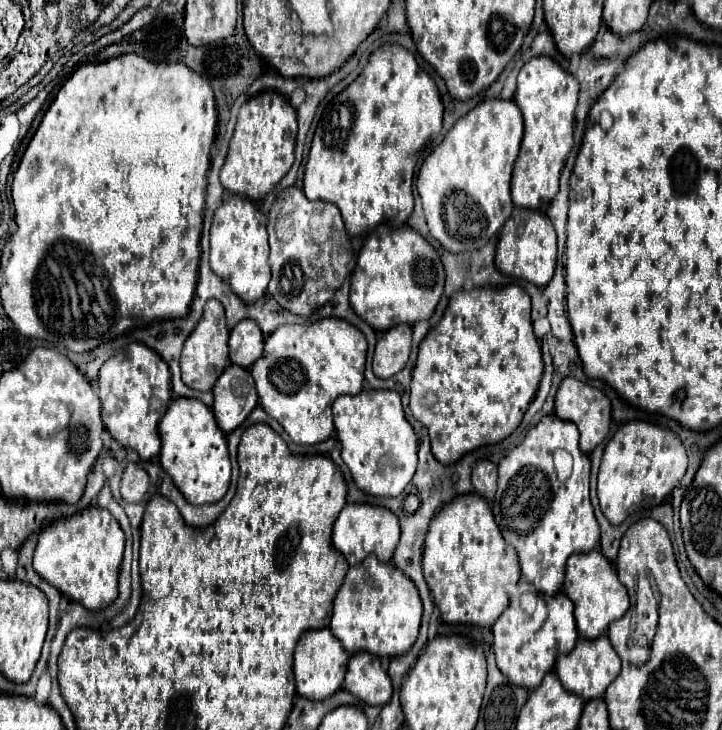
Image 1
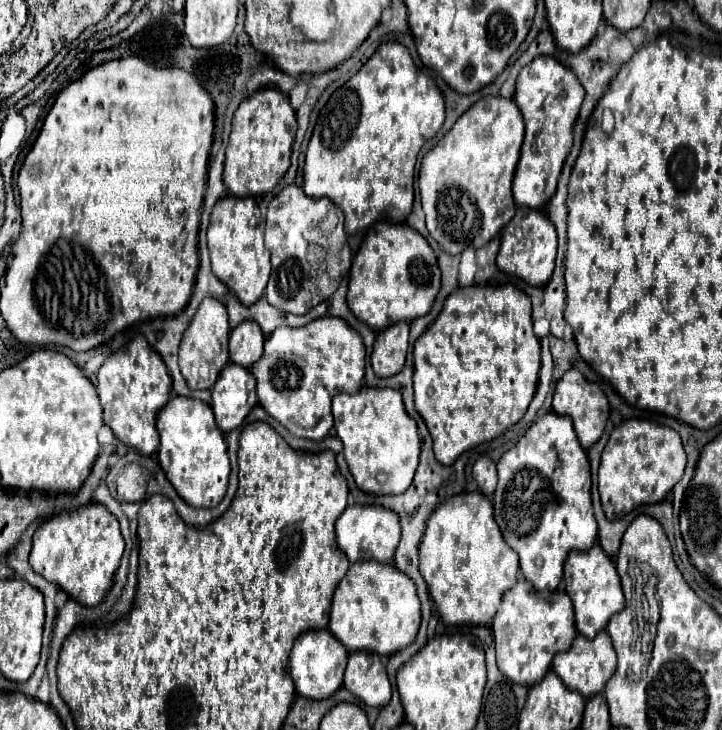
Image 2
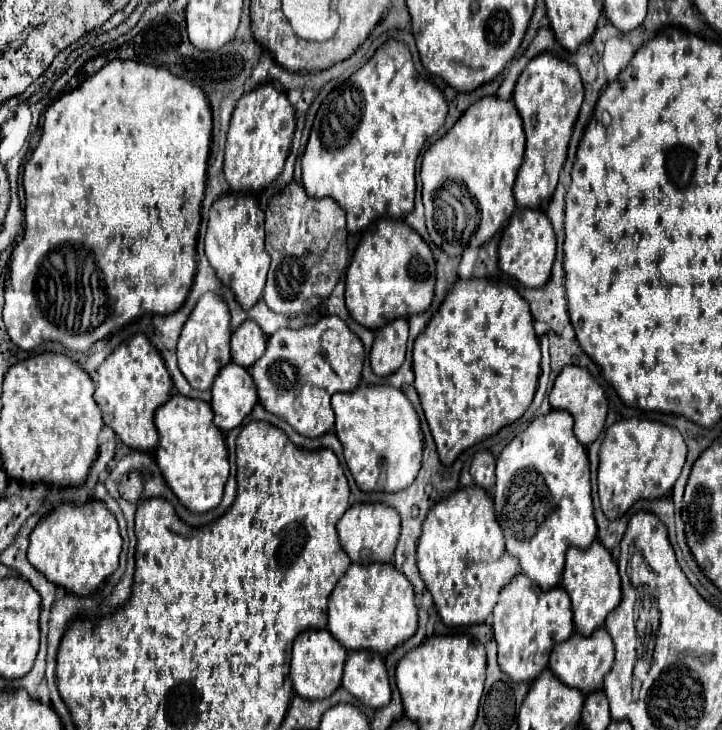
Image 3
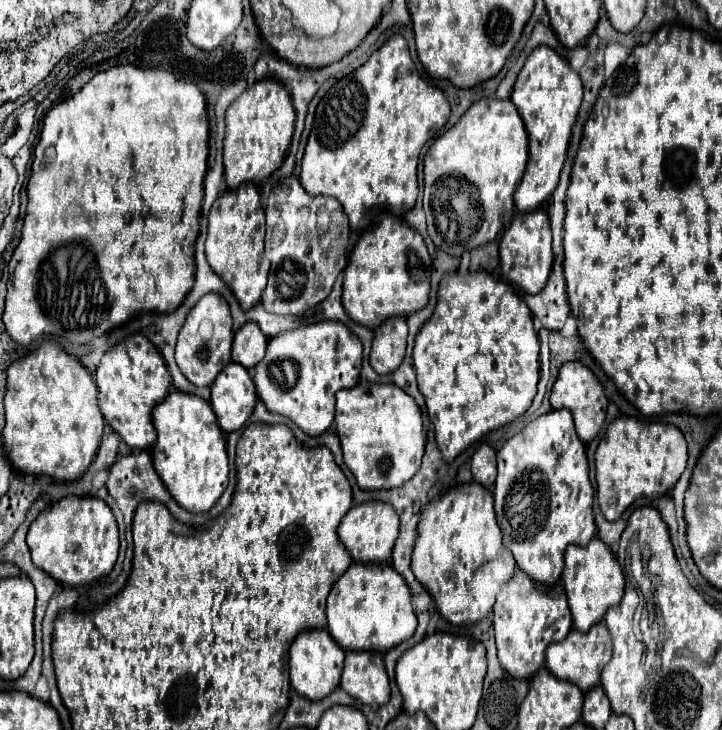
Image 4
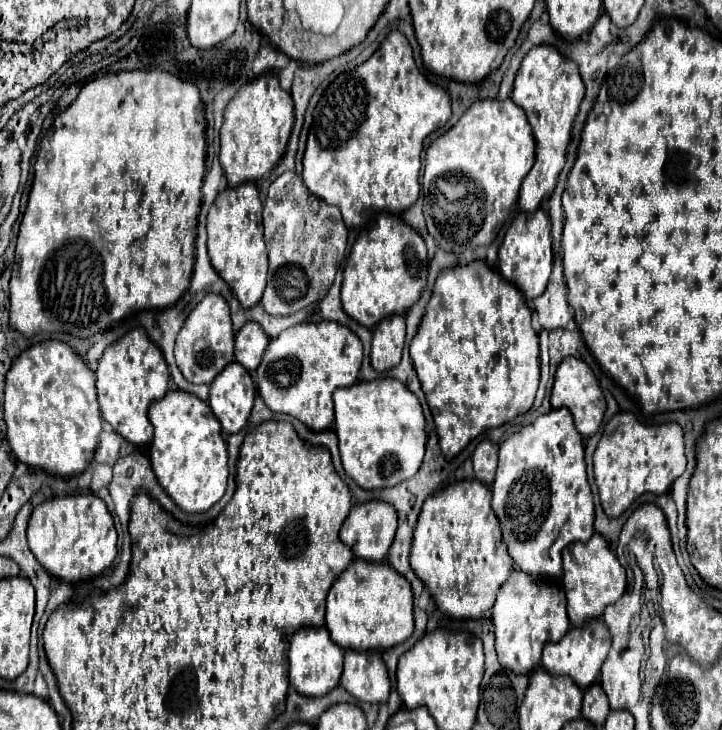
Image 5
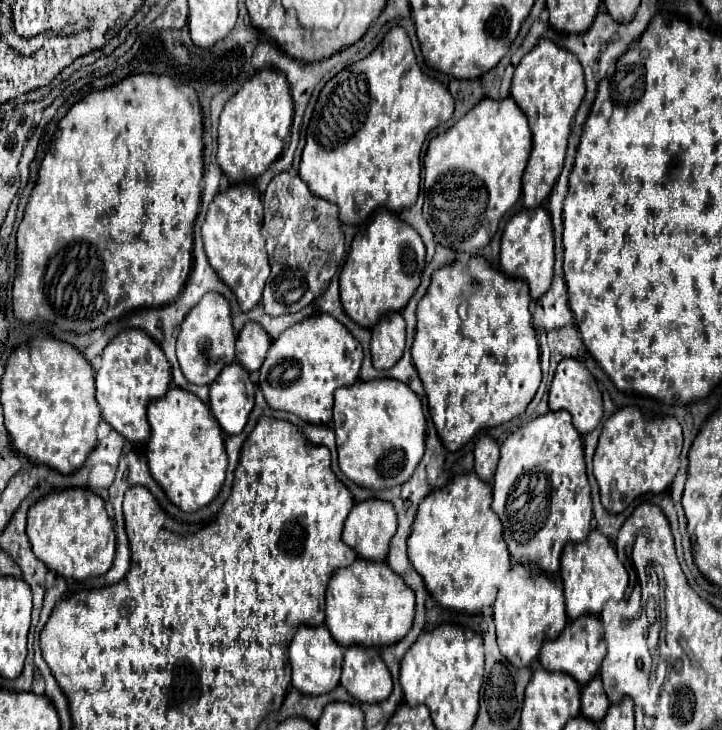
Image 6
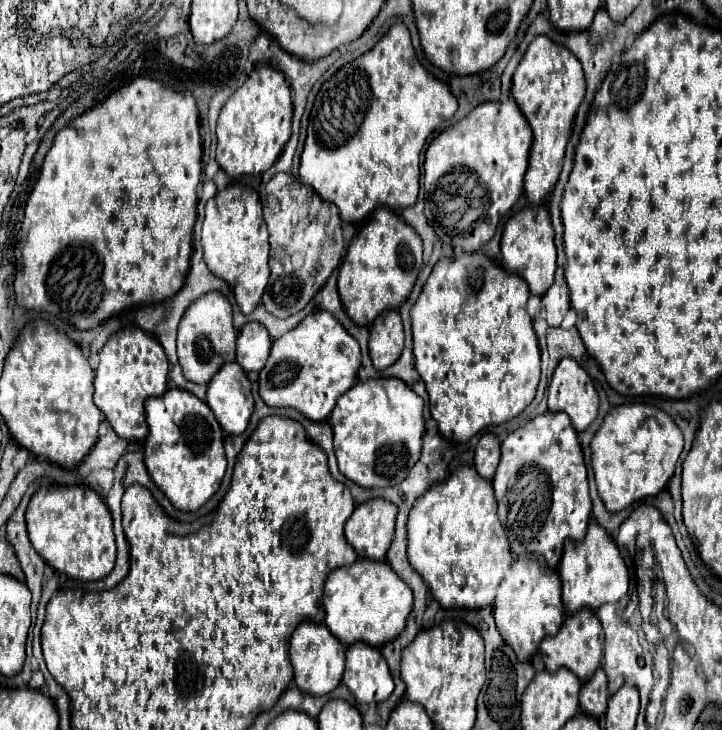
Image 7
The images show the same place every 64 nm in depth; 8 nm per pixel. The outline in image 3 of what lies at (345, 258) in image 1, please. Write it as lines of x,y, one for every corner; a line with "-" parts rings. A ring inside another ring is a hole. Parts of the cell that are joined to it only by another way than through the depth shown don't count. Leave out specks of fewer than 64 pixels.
296,182
284,186
268,202
266,252
270,254
272,264
264,288
264,300
268,308
278,314
308,314
330,296
348,268
346,212
332,198
326,198
326,208
320,204
320,200
310,198

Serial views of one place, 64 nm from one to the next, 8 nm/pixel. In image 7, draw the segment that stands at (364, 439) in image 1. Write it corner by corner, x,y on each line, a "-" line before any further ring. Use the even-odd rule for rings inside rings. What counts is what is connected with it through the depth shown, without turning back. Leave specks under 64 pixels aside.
370,378
356,382
336,400
336,408
330,414
330,424
334,430
334,454
340,472
362,488
386,488
400,484
420,458
424,436
422,406
422,398
400,378

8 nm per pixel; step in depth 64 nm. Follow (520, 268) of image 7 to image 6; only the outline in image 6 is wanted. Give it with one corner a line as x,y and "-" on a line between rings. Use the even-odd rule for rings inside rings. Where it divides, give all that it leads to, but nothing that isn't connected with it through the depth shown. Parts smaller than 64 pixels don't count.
544,208
518,212
504,228
500,246
500,270
508,276
522,278
530,286
530,296
538,300
552,284
554,276
554,232
550,216

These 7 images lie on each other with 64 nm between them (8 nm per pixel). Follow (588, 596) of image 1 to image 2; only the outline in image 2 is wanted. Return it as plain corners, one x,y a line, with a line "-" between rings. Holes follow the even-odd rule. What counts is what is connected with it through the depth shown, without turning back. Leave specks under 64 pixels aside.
594,544
590,550
572,550
564,564
564,588
574,604
576,614
576,630
578,634
592,638
600,630
606,628
612,614
620,612
624,608
624,594
620,586
620,576
616,572
614,562
610,556
604,554
602,546

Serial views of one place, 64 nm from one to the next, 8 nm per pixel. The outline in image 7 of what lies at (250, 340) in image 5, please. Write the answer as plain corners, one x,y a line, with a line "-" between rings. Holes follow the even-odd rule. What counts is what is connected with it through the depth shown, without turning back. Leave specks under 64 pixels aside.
248,322
236,342
236,362
246,372
260,372
270,354
272,338
268,330
258,322

